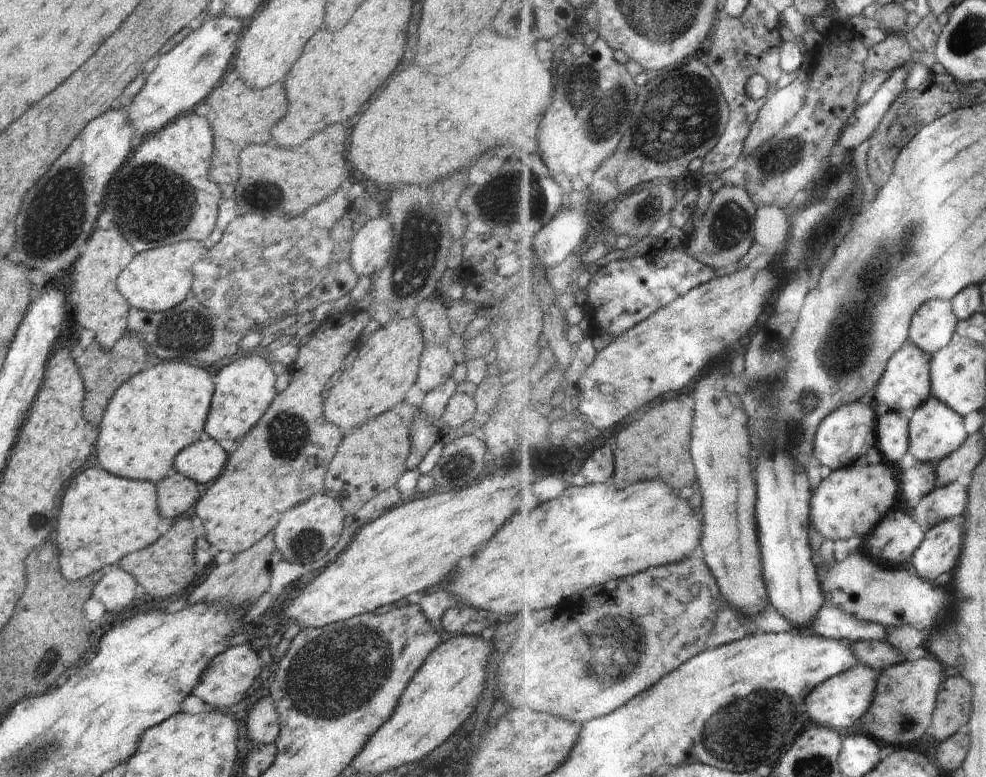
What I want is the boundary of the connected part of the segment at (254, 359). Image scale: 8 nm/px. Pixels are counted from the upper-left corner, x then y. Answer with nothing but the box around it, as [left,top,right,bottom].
[204,356,276,441]

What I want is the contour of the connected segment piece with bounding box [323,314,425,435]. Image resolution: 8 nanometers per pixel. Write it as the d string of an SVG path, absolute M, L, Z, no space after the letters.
M416 317L405 318L404 320L392 320L378 328L370 335L365 343L360 343L355 360L349 369L342 368L342 375L339 380L328 385L328 395L324 399L324 416L332 426L336 426L341 434L348 434L350 430L362 426L370 418L376 418L385 412L390 412L394 406L406 401L406 392L417 382L419 362L422 351L424 350L424 335L420 322Z

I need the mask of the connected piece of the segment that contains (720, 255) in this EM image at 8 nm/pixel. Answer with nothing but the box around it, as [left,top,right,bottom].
[690,186,756,270]

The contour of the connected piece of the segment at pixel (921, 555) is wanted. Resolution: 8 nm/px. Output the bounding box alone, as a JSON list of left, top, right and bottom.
[914,522,964,580]

